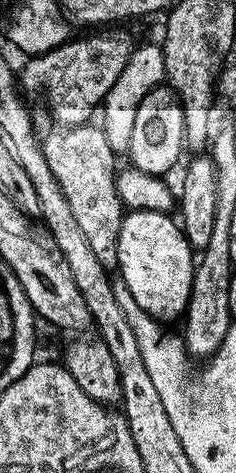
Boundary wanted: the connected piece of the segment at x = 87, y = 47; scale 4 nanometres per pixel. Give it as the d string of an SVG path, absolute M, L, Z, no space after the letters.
M99 31L96 33L99 33L97 35L91 35L85 39L78 39L78 37L72 38L70 41L67 41L65 44L61 44L56 49L51 49L48 52L41 53L41 54L34 54L33 56L30 56L26 61L28 61L23 69L20 68L19 74L18 74L18 82L20 85L20 88L27 94L29 93L37 93L39 91L43 93L49 94L49 97L51 99L51 105L53 107L53 119L55 122L53 122L58 128L71 128L73 126L81 126L84 124L88 124L92 117L91 115L94 113L96 114L97 108L103 103L105 97L108 95L111 87L115 84L115 81L117 81L117 78L119 78L119 75L121 75L123 69L125 69L125 65L127 65L127 61L129 61L130 55L132 55L132 51L135 48L134 41L132 42L130 37L125 33L103 33L107 31Z

